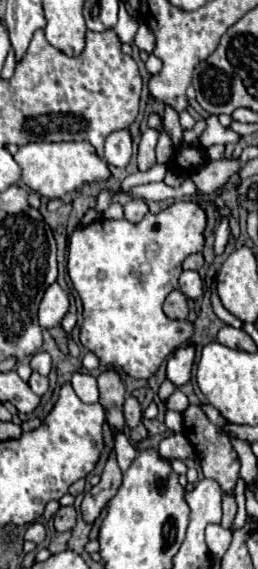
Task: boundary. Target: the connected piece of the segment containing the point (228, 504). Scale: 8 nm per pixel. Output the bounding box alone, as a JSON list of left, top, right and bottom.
[221,494,237,528]

